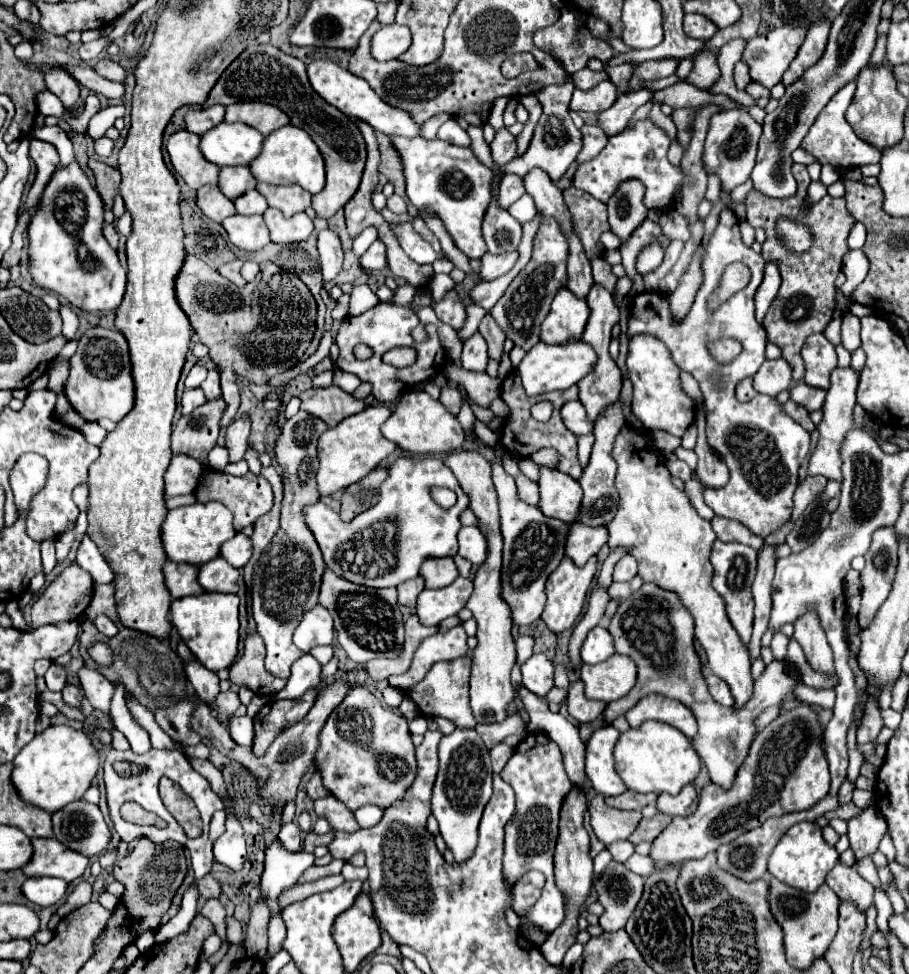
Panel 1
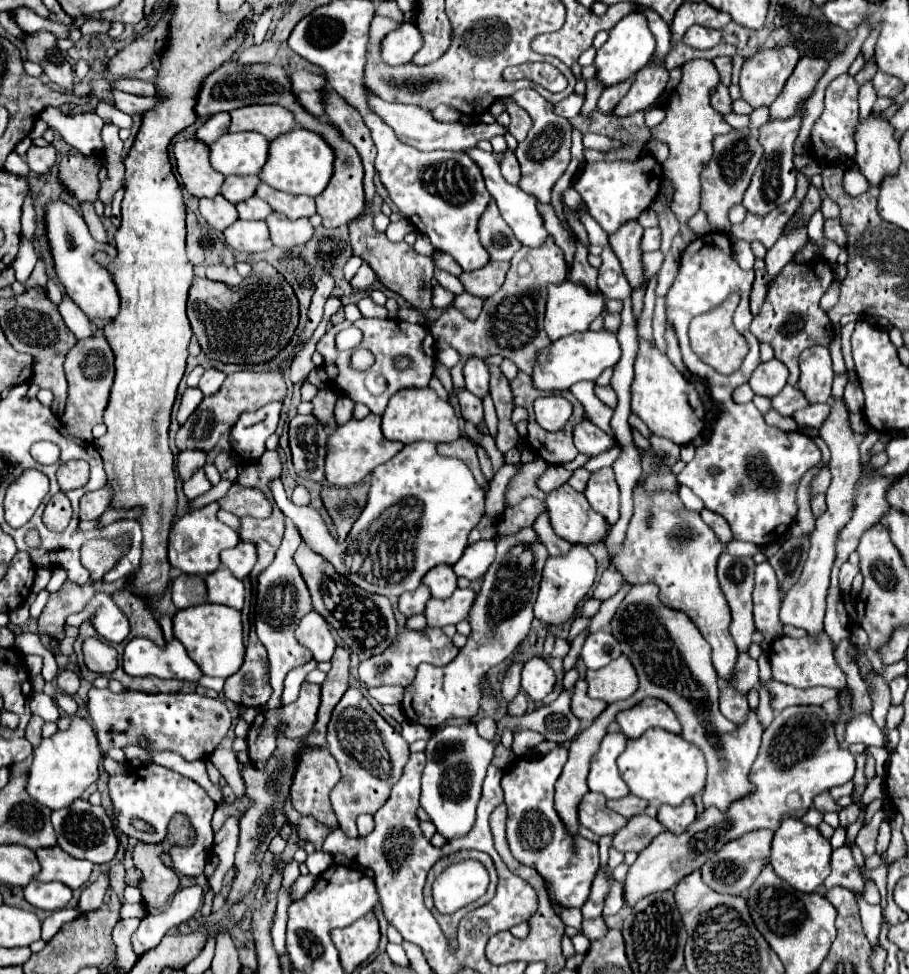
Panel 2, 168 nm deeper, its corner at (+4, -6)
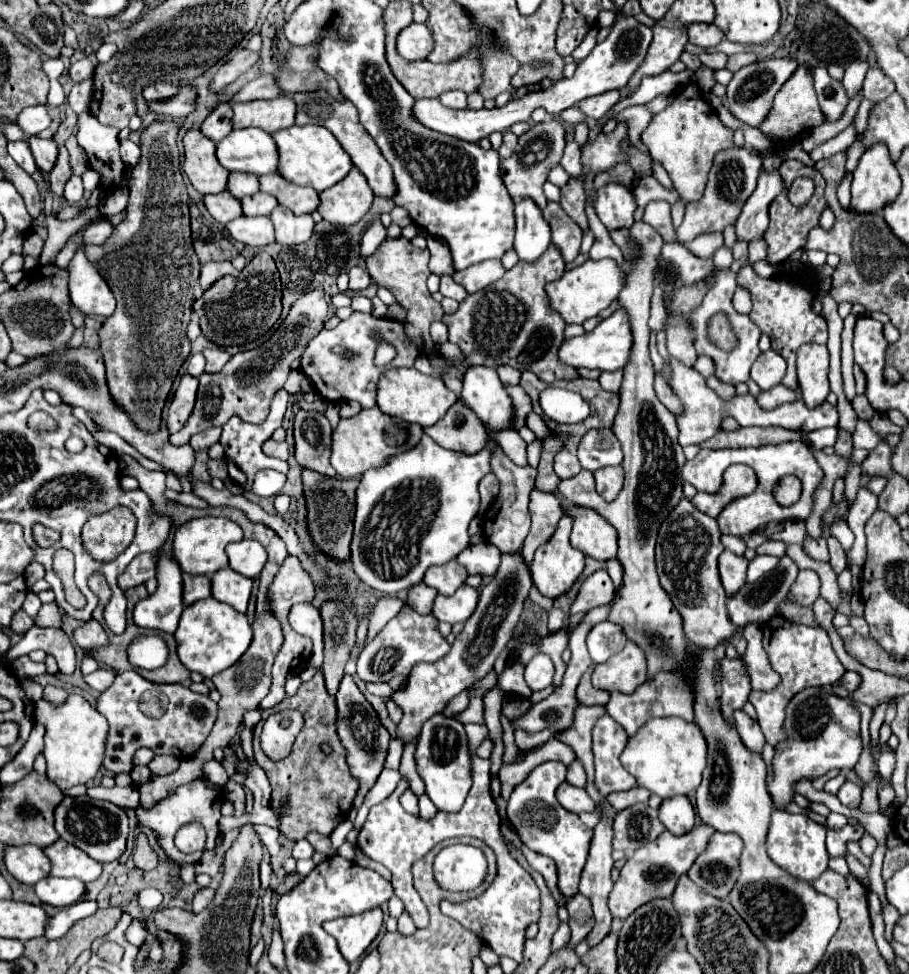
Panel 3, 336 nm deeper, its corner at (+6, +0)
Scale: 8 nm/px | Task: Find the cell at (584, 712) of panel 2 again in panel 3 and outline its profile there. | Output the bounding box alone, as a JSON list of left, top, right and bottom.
[576,670,610,706]

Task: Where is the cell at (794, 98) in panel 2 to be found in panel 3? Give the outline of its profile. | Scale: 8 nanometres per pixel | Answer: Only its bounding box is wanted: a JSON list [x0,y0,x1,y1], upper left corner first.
[758,66,824,142]

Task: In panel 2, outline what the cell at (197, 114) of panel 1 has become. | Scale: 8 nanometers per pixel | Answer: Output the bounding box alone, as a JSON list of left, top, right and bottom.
[196,112,230,144]

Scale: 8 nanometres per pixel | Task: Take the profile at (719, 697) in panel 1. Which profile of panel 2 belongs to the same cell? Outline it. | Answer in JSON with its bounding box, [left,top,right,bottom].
[720,686,748,724]

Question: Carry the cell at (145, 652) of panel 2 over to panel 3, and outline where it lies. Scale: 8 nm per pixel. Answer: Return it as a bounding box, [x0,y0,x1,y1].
[134,550,184,634]

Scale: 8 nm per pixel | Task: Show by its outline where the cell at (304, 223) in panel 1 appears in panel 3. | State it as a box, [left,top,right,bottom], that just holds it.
[270,206,314,246]

